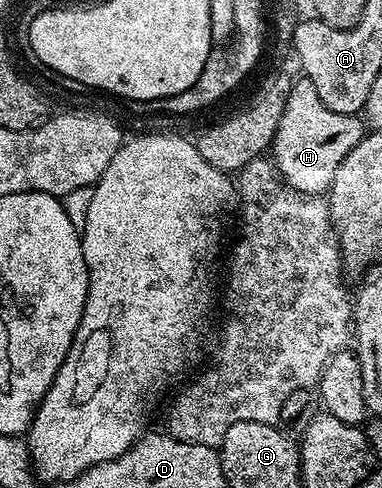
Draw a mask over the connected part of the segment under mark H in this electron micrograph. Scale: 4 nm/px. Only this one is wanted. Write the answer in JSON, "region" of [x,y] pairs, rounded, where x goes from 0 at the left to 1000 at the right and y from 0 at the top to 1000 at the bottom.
{"region":[[[785,154],[754,186],[712,275],[712,338],[730,365],[775,393],[848,395],[866,379],[877,344],[953,275],[955,254],[937,236],[898,236],[846,217],[819,168]]]}

